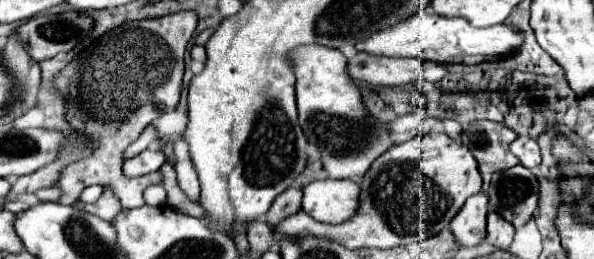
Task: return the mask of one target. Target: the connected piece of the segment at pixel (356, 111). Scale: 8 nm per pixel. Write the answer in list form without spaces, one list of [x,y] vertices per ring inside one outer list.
[[[322,45],[298,47],[292,53],[300,127],[308,141],[318,147],[324,171],[330,179],[362,177],[374,159],[394,145],[390,143],[386,123],[380,123],[366,111],[360,89],[346,71],[346,63],[346,57],[338,49]]]

